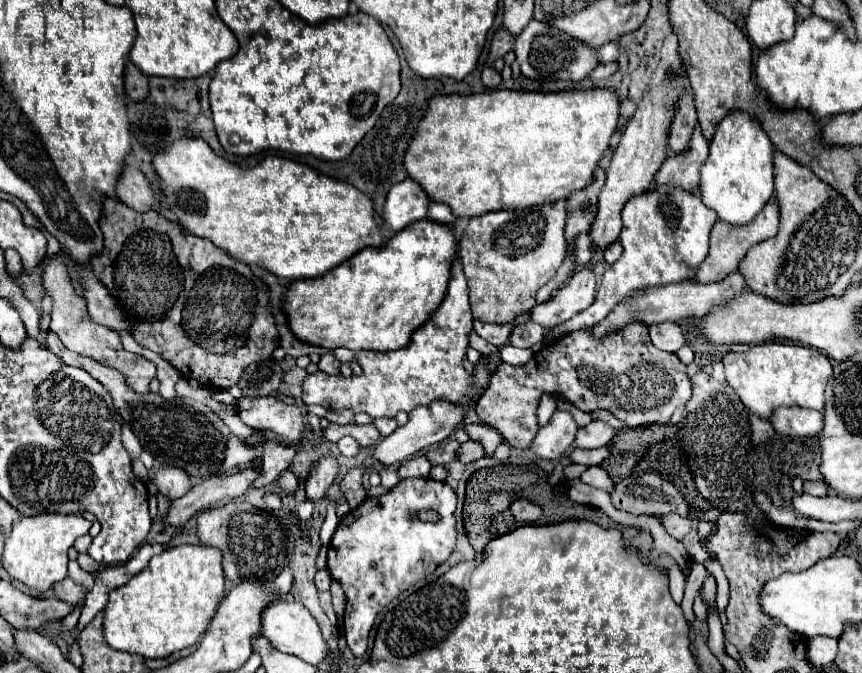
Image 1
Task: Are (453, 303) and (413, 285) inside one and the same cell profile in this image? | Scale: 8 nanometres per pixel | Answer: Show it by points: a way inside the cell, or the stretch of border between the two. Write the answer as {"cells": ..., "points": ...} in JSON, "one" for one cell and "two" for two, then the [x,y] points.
{"cells":"two","points":[[368,351],[386,353],[407,347],[412,334],[430,320],[432,314],[436,312],[444,301],[451,278],[451,269],[458,257]]}

